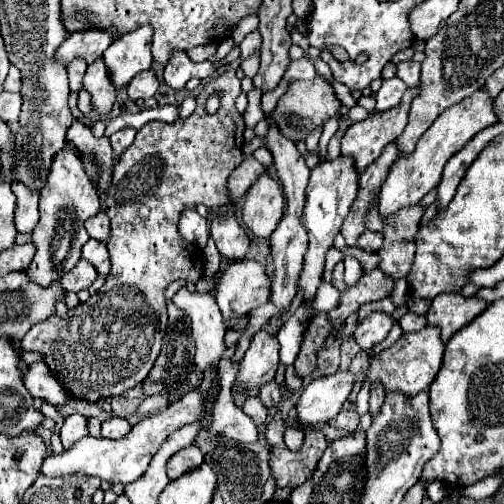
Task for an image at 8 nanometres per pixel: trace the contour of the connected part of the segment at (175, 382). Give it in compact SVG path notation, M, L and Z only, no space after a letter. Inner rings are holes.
M173 301L167 303L167 309L169 309L169 327L163 337L161 353L159 353L151 373L143 381L143 393L145 395L159 395L159 393L167 395L169 397L167 403L171 405L173 401L179 401L185 393L197 389L203 381L203 373L195 365L195 343L193 343L189 319L173 305Z

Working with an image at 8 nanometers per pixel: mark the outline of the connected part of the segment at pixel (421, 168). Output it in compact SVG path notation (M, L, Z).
M479 89L473 95L469 95L467 99L449 107L439 119L435 119L435 123L419 139L415 153L411 153L409 157L397 159L397 163L391 167L391 171L385 179L385 185L381 189L381 205L379 205L381 215L387 217L387 215L399 211L401 207L419 203L433 187L439 185L443 167L455 155L455 151L459 151L473 135L477 135L481 129L485 129L493 123L497 123L497 117L493 113L493 99L489 97L489 93L485 89Z

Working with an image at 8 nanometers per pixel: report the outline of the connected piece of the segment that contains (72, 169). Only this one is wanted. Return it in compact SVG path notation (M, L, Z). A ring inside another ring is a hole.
M67 143L67 147L55 155L55 163L51 165L51 175L47 179L47 191L39 197L39 223L31 235L31 241L35 243L35 257L25 269L33 283L49 287L55 279L75 267L81 257L81 247L89 241L83 221L95 213L99 213L99 195L87 179L83 163L79 163L79 151Z

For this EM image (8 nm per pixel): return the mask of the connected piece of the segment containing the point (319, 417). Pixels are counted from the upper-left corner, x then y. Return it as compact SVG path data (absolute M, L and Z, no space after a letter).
M337 371L329 377L313 379L297 401L297 415L303 427L315 427L333 419L349 399L357 377L351 371Z

